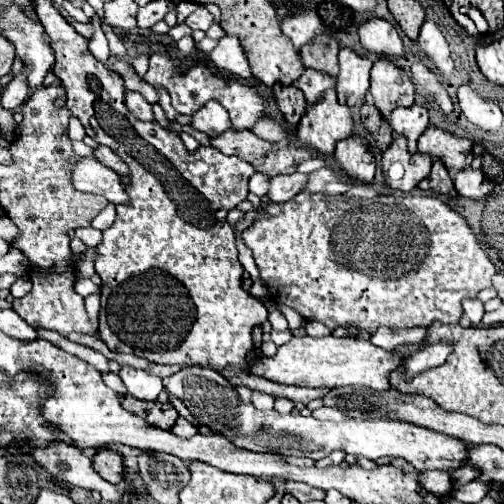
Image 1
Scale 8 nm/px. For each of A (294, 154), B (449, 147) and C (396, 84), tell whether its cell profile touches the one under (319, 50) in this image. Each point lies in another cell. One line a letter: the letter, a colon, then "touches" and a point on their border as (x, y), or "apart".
A: apart
B: apart
C: apart

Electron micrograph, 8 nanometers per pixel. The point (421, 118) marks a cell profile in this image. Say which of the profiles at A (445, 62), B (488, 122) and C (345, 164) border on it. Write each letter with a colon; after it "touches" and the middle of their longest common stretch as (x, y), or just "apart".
A: apart
B: apart
C: apart

